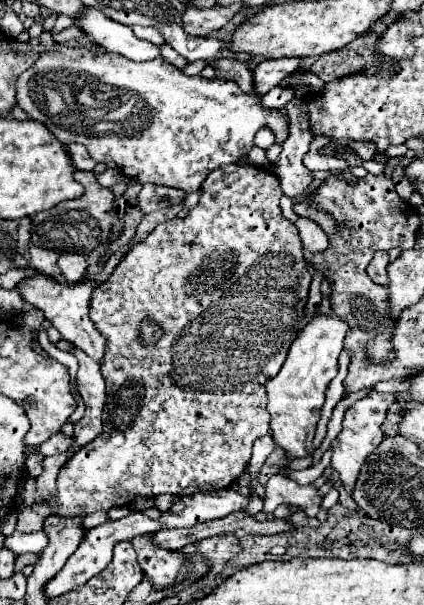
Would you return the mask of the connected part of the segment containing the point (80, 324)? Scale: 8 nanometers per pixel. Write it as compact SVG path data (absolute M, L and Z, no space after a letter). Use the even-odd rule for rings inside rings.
M129 244L124 245L120 251L116 251L104 265L104 269L96 275L96 279L84 279L84 281L78 281L76 285L70 285L70 283L58 283L54 277L50 275L42 275L42 273L36 273L34 277L28 277L24 281L20 281L16 285L20 297L24 299L24 303L40 309L46 317L46 321L56 327L60 331L60 337L74 343L78 349L82 349L86 355L90 355L94 361L100 363L102 355L104 355L104 343L106 339L102 335L98 335L98 329L94 327L94 323L90 321L88 317L88 311L90 311L90 297L92 297L92 289L96 283L100 281L106 281L112 271L116 269L116 265L122 261L122 257L126 255L126 251L129 251Z

